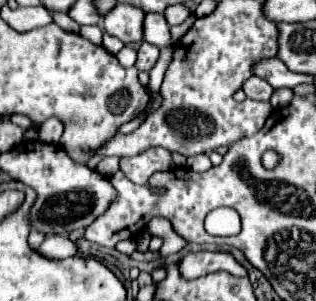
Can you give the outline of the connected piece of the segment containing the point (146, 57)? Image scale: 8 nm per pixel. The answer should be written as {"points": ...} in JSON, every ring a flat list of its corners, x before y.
{"points":[[142,42,140,48,138,48,138,58,136,58,136,68,138,70,150,70,156,60,158,60,158,52,160,48,150,44,150,42]]}

